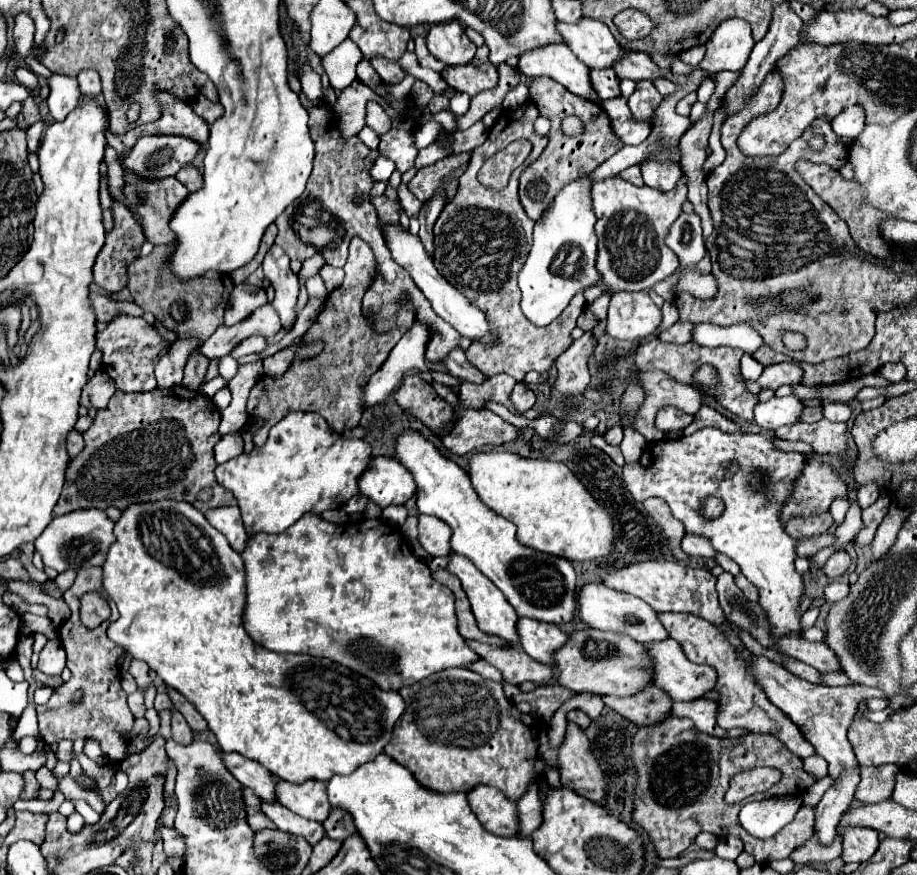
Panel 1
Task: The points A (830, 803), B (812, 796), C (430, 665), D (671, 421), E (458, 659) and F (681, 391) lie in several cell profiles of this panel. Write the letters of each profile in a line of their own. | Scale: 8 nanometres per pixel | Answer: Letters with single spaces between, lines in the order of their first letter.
A
B
C E
D
F

